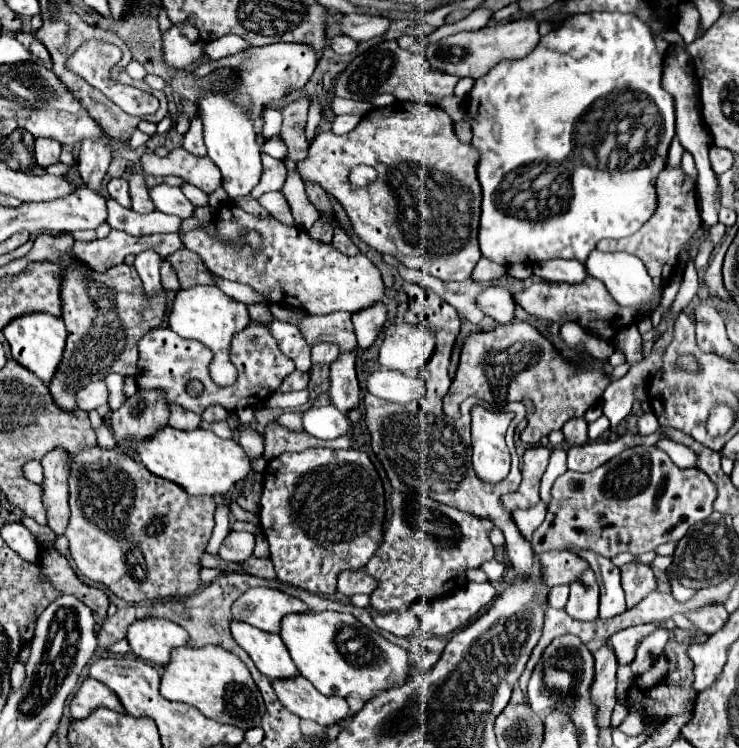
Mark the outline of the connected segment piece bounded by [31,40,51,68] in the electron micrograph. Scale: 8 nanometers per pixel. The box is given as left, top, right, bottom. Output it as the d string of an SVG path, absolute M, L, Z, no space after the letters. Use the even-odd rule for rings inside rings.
M33 40L33 44L31 44L31 54L33 54L37 60L41 60L47 68L51 68L51 56L49 52L47 52L47 48L45 48L39 40Z

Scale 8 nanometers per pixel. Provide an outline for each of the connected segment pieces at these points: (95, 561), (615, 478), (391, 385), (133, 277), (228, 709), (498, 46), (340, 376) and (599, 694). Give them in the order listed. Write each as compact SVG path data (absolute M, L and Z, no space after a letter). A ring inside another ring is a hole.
M91 446L91 448L81 448L75 456L69 456L69 508L71 508L71 522L69 522L69 528L65 532L67 540L69 540L69 552L79 568L79 572L83 576L87 576L89 580L97 582L97 584L103 584L105 588L109 588L117 598L129 602L129 604L139 604L139 602L151 602L151 600L163 600L163 598L187 598L191 594L197 592L197 588L203 584L201 578L199 578L199 558L203 556L205 552L205 546L211 538L211 532L213 532L213 526L215 526L215 500L213 496L189 496L183 488L179 488L177 484L169 482L169 480L163 480L155 474L151 474L143 464L135 462L131 456L125 456L119 448L113 448L113 450L105 450L105 448L99 448L99 446Z
M637 446L627 452L615 456L593 472L581 474L567 470L553 484L553 500L547 508L545 522L535 530L531 546L537 554L549 550L565 550L571 542L579 548L595 550L605 558L613 558L621 552L629 552L639 556L643 552L655 550L659 544L679 540L695 522L705 520L713 512L713 502L717 496L717 488L711 478L699 468L679 468L673 466L671 458L655 448L655 446Z
M379 370L373 372L367 380L367 390L377 398L407 404L425 394L423 378L421 376L407 376L403 372L393 370Z
M67 264L63 268L63 286L61 286L61 306L63 306L63 322L67 326L67 346L63 352L63 360L59 364L59 370L55 374L55 378L49 384L51 396L55 398L55 402L65 408L65 410L75 410L75 392L79 388L83 388L89 382L95 380L103 380L107 374L117 372L121 376L133 376L137 370L137 342L151 332L153 328L157 328L167 312L167 290L159 292L159 296L155 296L155 300L151 300L151 304L147 304L147 300L143 300L143 282L139 280L139 274L135 272L135 266L127 266L127 264L119 264L117 268L109 268L105 274L93 272L91 268L83 266L83 264Z
M189 646L189 648L173 650L171 660L165 666L165 672L161 678L161 694L163 694L163 698L167 698L171 702L183 702L183 704L195 706L207 718L213 718L223 724L239 726L243 732L259 726L261 718L265 714L265 704L263 704L261 692L255 686L247 666L235 654L225 652L223 648L217 648L217 646L207 646L207 648ZM239 690L245 692L245 704L241 708L233 704L233 696Z
M519 18L507 24L485 26L479 32L459 32L439 40L437 44L429 44L425 50L425 58L431 62L433 68L455 74L455 76L469 76L479 78L485 76L495 64L501 60L513 60L527 56L539 44L539 24L535 18Z
M345 352L331 364L329 398L339 412L347 414L359 406L359 384L355 376L355 352Z
M603 644L595 654L595 682L591 686L591 698L599 706L599 726L609 728L611 712L617 702L615 696L615 672L617 660L615 652L611 652L611 644Z

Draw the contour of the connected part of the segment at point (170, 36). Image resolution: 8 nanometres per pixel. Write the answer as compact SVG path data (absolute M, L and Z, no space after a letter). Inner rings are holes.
M195 22L175 24L163 34L163 62L171 70L185 70L187 66L197 66L203 58L203 46Z

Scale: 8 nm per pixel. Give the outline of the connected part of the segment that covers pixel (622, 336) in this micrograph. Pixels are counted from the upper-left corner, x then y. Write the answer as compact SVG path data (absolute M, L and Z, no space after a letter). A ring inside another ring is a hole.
M631 324L631 326L627 326L627 328L621 328L621 330L615 334L613 344L619 346L619 348L625 352L627 362L629 362L631 366L643 358L643 356L639 354L641 334L635 330L635 324Z

